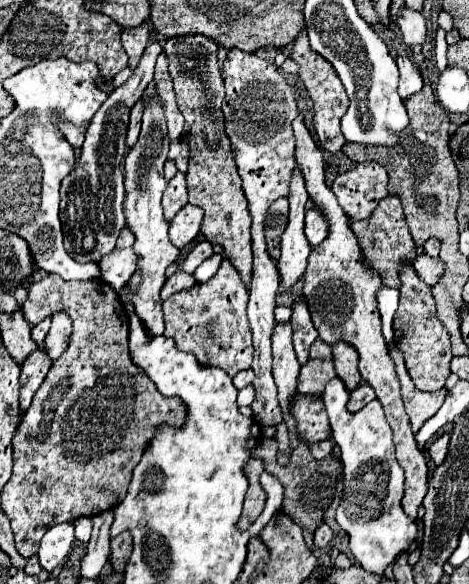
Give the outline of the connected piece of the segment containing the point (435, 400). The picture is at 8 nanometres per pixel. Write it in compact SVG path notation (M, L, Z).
M395 344L389 350L391 360L395 364L395 372L397 378L401 382L401 396L405 402L405 412L409 416L409 422L413 426L413 432L417 432L421 428L421 424L431 418L443 404L447 390L437 390L437 392L419 392L413 384L413 380L409 378L407 370L405 370L405 362L403 362L403 354L395 348Z

